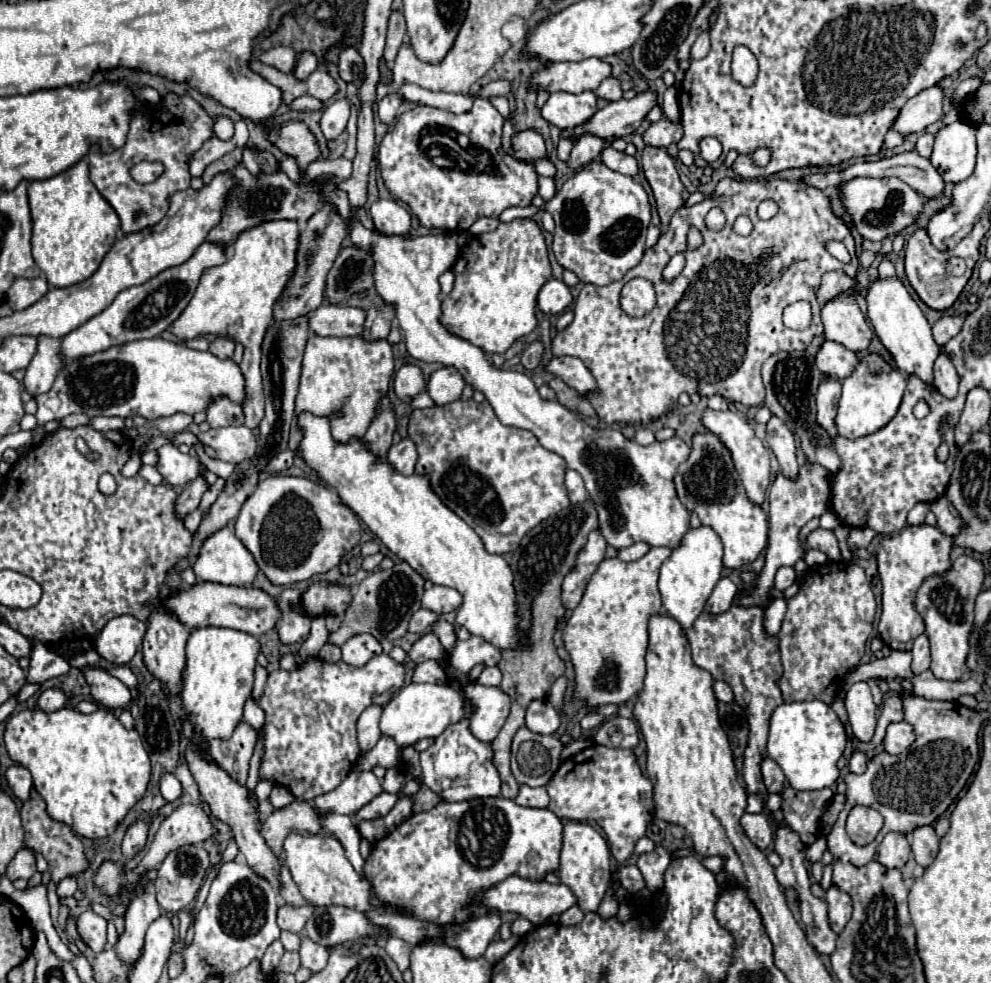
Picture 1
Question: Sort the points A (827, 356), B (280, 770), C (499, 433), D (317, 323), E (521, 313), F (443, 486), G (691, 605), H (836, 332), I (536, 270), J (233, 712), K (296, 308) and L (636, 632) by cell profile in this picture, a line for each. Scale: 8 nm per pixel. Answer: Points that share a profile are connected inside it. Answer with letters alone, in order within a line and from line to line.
A
B
C F
D
E I
G
H
J
K
L

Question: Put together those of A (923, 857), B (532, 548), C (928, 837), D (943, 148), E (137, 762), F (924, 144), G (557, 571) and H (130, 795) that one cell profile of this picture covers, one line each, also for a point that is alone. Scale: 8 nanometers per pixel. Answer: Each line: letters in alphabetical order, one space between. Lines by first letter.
A C
B G
D
E H
F

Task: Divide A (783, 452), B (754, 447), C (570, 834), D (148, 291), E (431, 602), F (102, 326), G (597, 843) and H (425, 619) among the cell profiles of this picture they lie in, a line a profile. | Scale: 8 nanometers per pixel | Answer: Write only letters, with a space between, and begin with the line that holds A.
A
B
C G
D F
E
H

